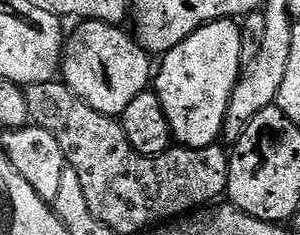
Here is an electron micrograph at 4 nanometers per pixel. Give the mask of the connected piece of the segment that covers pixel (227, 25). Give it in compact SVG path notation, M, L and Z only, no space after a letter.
M214 20L206 24L196 34L184 38L180 46L161 57L162 69L157 69L153 81L153 91L158 93L160 106L170 123L170 135L183 148L212 148L219 143L222 127L228 114L228 104L242 75L241 34L242 29L234 20Z

